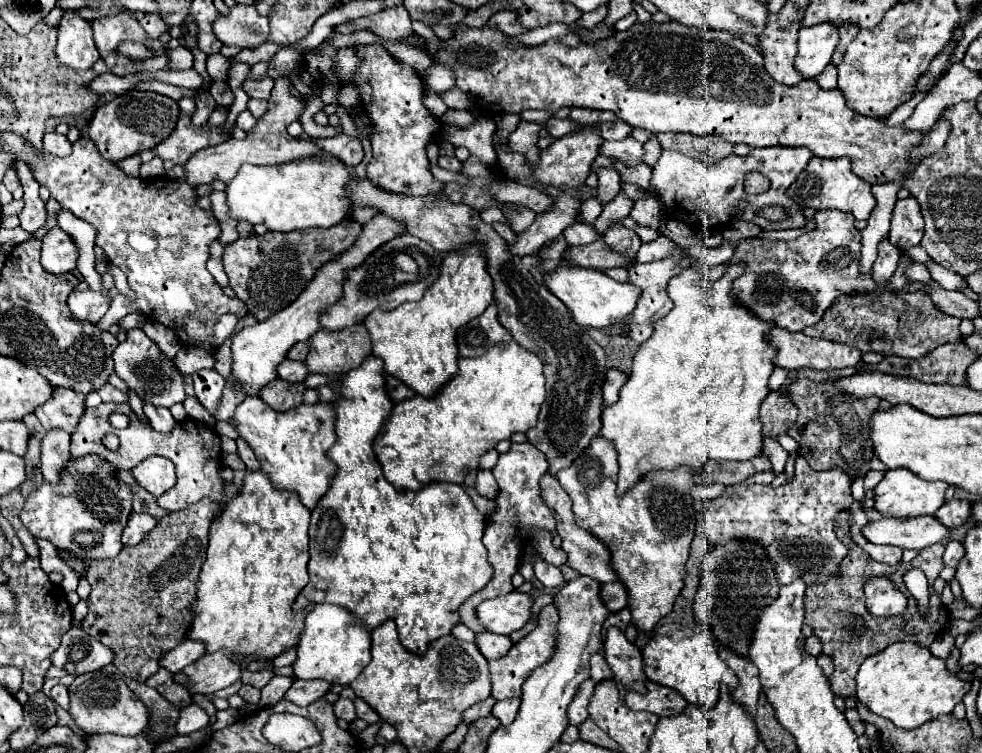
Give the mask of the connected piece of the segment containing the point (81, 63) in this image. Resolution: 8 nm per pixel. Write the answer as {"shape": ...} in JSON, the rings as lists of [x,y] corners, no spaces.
{"shape":[[[67,10],[59,22],[57,38],[57,60],[63,66],[73,70],[89,70],[97,60],[99,52],[93,42],[91,24],[77,16],[73,10]]]}

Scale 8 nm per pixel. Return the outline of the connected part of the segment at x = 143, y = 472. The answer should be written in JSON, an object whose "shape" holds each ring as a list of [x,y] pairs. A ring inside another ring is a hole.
{"shape":[[[151,456],[143,460],[135,470],[131,470],[131,474],[155,496],[161,496],[175,484],[175,466],[163,456]]]}

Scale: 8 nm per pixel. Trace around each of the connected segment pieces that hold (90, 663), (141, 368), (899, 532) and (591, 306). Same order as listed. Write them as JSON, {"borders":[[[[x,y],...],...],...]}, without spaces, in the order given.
{"borders":[[[[73,626],[63,634],[61,646],[53,652],[53,664],[69,670],[69,674],[95,672],[113,662],[113,652],[105,644],[99,644],[91,634]]],[[[141,328],[127,330],[127,340],[121,342],[115,352],[115,374],[127,384],[129,390],[133,390],[145,404],[171,408],[173,404],[179,404],[187,398],[185,394],[185,380],[183,374],[175,366],[175,358],[167,358],[159,346],[147,338],[147,334]]],[[[915,516],[911,520],[891,520],[881,518],[865,526],[863,534],[873,544],[891,544],[903,550],[915,548],[923,550],[937,542],[947,542],[949,538],[947,528],[935,520],[935,516]]],[[[557,268],[545,276],[545,284],[571,310],[573,320],[585,328],[607,328],[625,322],[641,296],[639,286],[615,282],[607,274],[591,268]]]]}

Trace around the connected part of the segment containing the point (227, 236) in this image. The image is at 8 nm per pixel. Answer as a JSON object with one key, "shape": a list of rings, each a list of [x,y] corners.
{"shape":[[[223,218],[221,220],[221,238],[219,238],[219,242],[225,246],[225,244],[231,244],[231,242],[235,242],[237,238],[239,238],[239,234],[237,234],[237,222],[235,220],[227,220],[227,218]]]}

